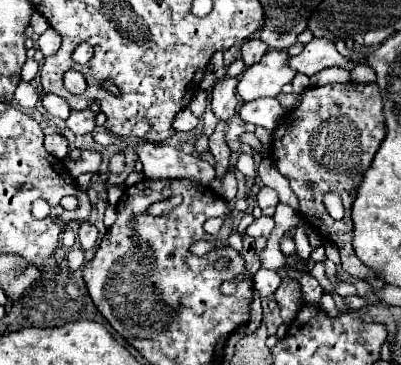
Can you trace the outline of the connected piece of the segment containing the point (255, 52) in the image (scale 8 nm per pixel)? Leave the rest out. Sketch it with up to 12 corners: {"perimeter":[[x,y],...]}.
{"perimeter":[[248,39],[240,47],[246,67],[258,63],[268,51],[260,39]]}

